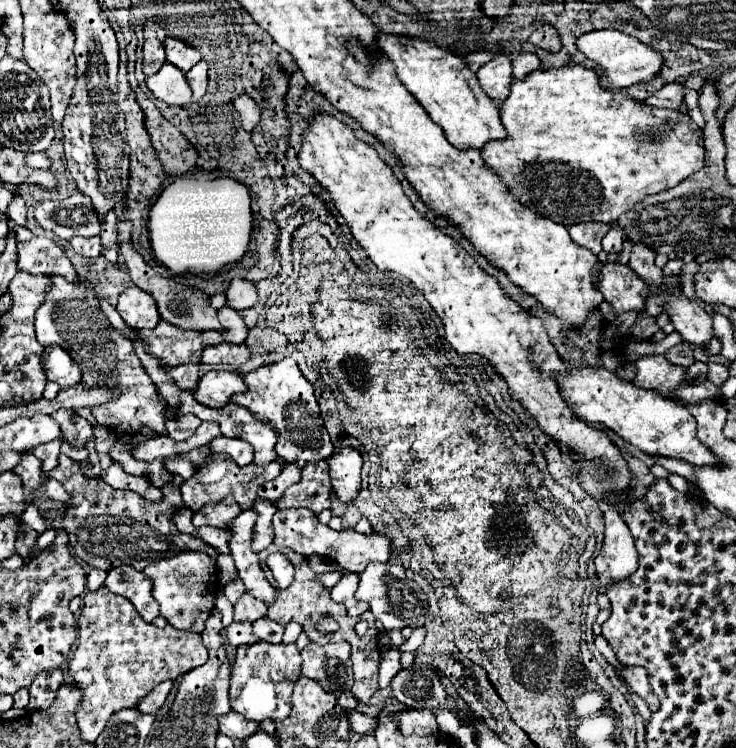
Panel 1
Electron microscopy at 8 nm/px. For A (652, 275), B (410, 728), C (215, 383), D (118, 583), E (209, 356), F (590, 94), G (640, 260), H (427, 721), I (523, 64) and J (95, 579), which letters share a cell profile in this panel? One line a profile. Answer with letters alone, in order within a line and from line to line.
A G
B H
C
D
E
F
I
J

